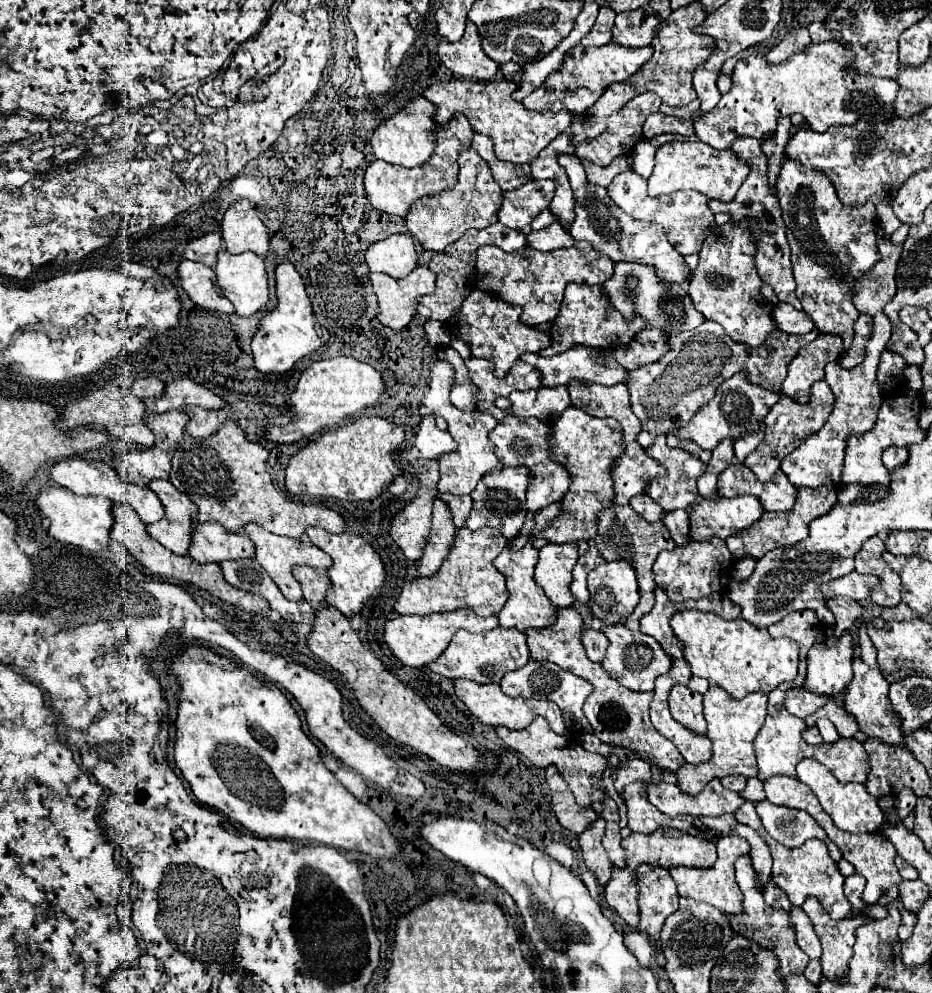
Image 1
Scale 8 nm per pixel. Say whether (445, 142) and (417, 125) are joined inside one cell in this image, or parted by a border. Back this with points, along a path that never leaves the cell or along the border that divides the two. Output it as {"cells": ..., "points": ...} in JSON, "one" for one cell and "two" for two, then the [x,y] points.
{"cells":"two","points":[[374,159],[407,168],[423,165],[434,152],[434,129],[437,124]]}

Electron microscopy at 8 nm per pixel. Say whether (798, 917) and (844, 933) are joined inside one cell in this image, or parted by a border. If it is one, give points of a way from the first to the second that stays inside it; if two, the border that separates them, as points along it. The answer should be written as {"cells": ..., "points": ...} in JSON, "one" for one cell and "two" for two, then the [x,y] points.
{"cells":"two","points":[[801,907],[810,918],[814,931],[821,943],[819,960]]}

